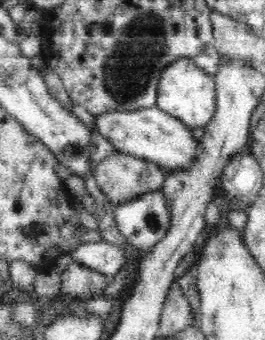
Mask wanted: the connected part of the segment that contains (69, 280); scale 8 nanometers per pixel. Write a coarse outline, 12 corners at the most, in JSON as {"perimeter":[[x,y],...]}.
{"perimeter":[[72,260],[61,274],[63,293],[102,297],[111,278]]}

